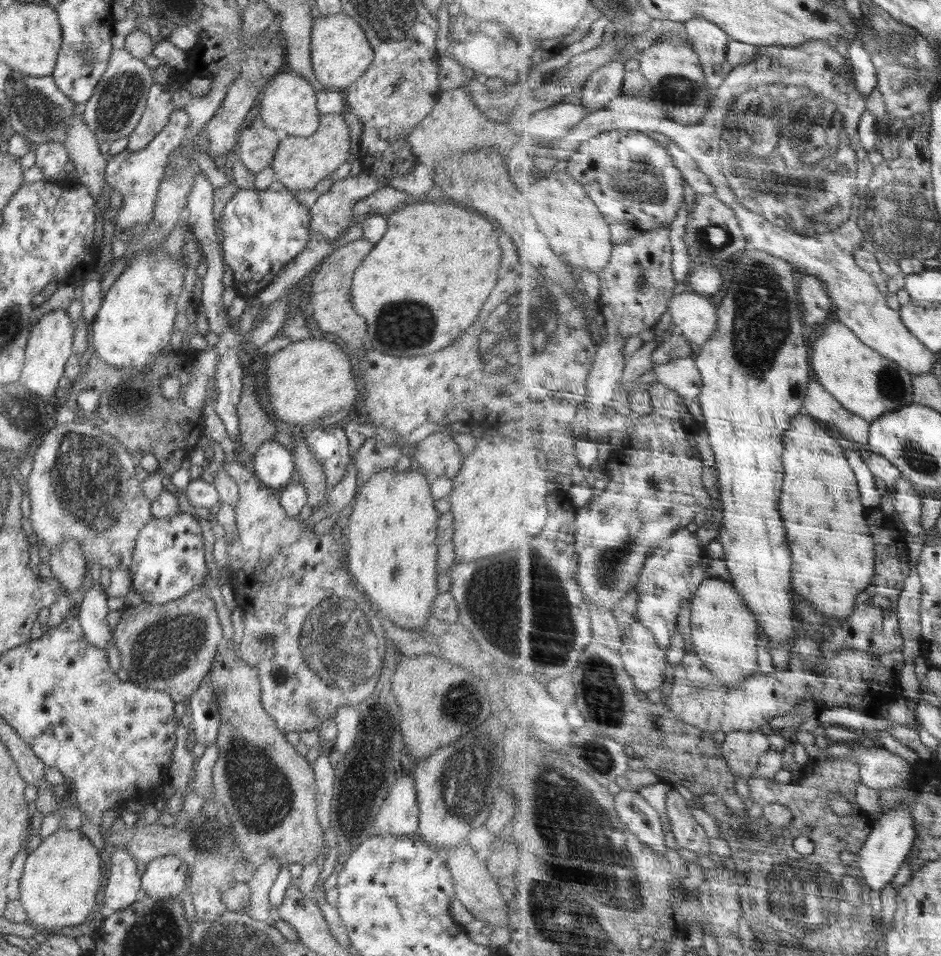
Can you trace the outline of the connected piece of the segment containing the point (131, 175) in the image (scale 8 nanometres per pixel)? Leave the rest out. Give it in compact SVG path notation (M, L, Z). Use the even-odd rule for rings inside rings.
M175 109L170 115L169 123L146 148L138 152L130 152L126 149L112 155L112 159L108 162L108 183L112 189L118 189L124 199L121 209L121 227L130 228L136 223L147 223L153 220L158 189L164 178L163 174L170 155L190 136L189 118L183 109Z

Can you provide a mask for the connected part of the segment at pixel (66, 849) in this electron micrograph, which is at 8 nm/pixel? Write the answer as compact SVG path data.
M64 824L41 842L28 855L19 880L19 900L27 912L28 922L56 930L63 926L78 926L92 912L96 892L100 890L103 861L98 849L80 829L70 830Z

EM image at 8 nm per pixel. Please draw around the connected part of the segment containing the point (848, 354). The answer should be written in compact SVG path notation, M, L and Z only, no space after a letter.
M838 319L830 321L814 337L815 376L847 409L874 422L885 414L914 404L913 374L866 344L846 323Z

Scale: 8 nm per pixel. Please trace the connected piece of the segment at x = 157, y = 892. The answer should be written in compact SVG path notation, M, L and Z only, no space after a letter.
M159 856L151 860L141 875L141 890L150 898L181 898L187 888L187 864L178 856Z

